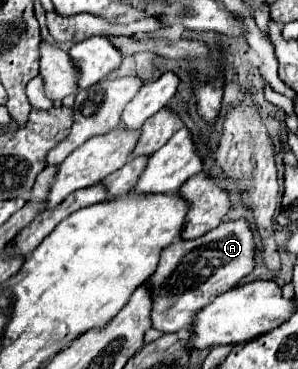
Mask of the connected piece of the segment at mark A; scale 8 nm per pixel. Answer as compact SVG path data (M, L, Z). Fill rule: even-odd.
M247 219L225 221L197 239L179 239L171 243L159 261L157 271L151 275L149 285L153 291L153 327L171 333L189 327L193 315L209 305L217 295L233 289L243 277L255 269L255 237Z

